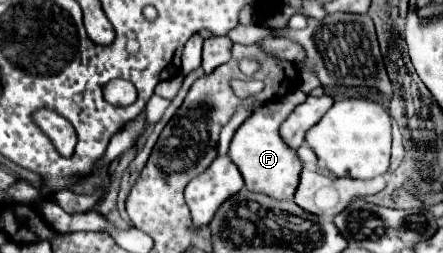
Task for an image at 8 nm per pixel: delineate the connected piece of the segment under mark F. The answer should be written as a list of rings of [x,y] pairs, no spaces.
[[[296,89],[294,93],[290,93],[278,101],[270,101],[270,103],[262,105],[236,129],[228,155],[234,161],[234,165],[240,169],[244,183],[250,191],[258,191],[258,193],[270,195],[274,199],[292,199],[294,197],[302,163],[296,157],[296,151],[288,149],[286,143],[282,141],[278,127],[294,111],[294,107],[300,105],[304,99],[306,99],[306,95],[300,89]]]

